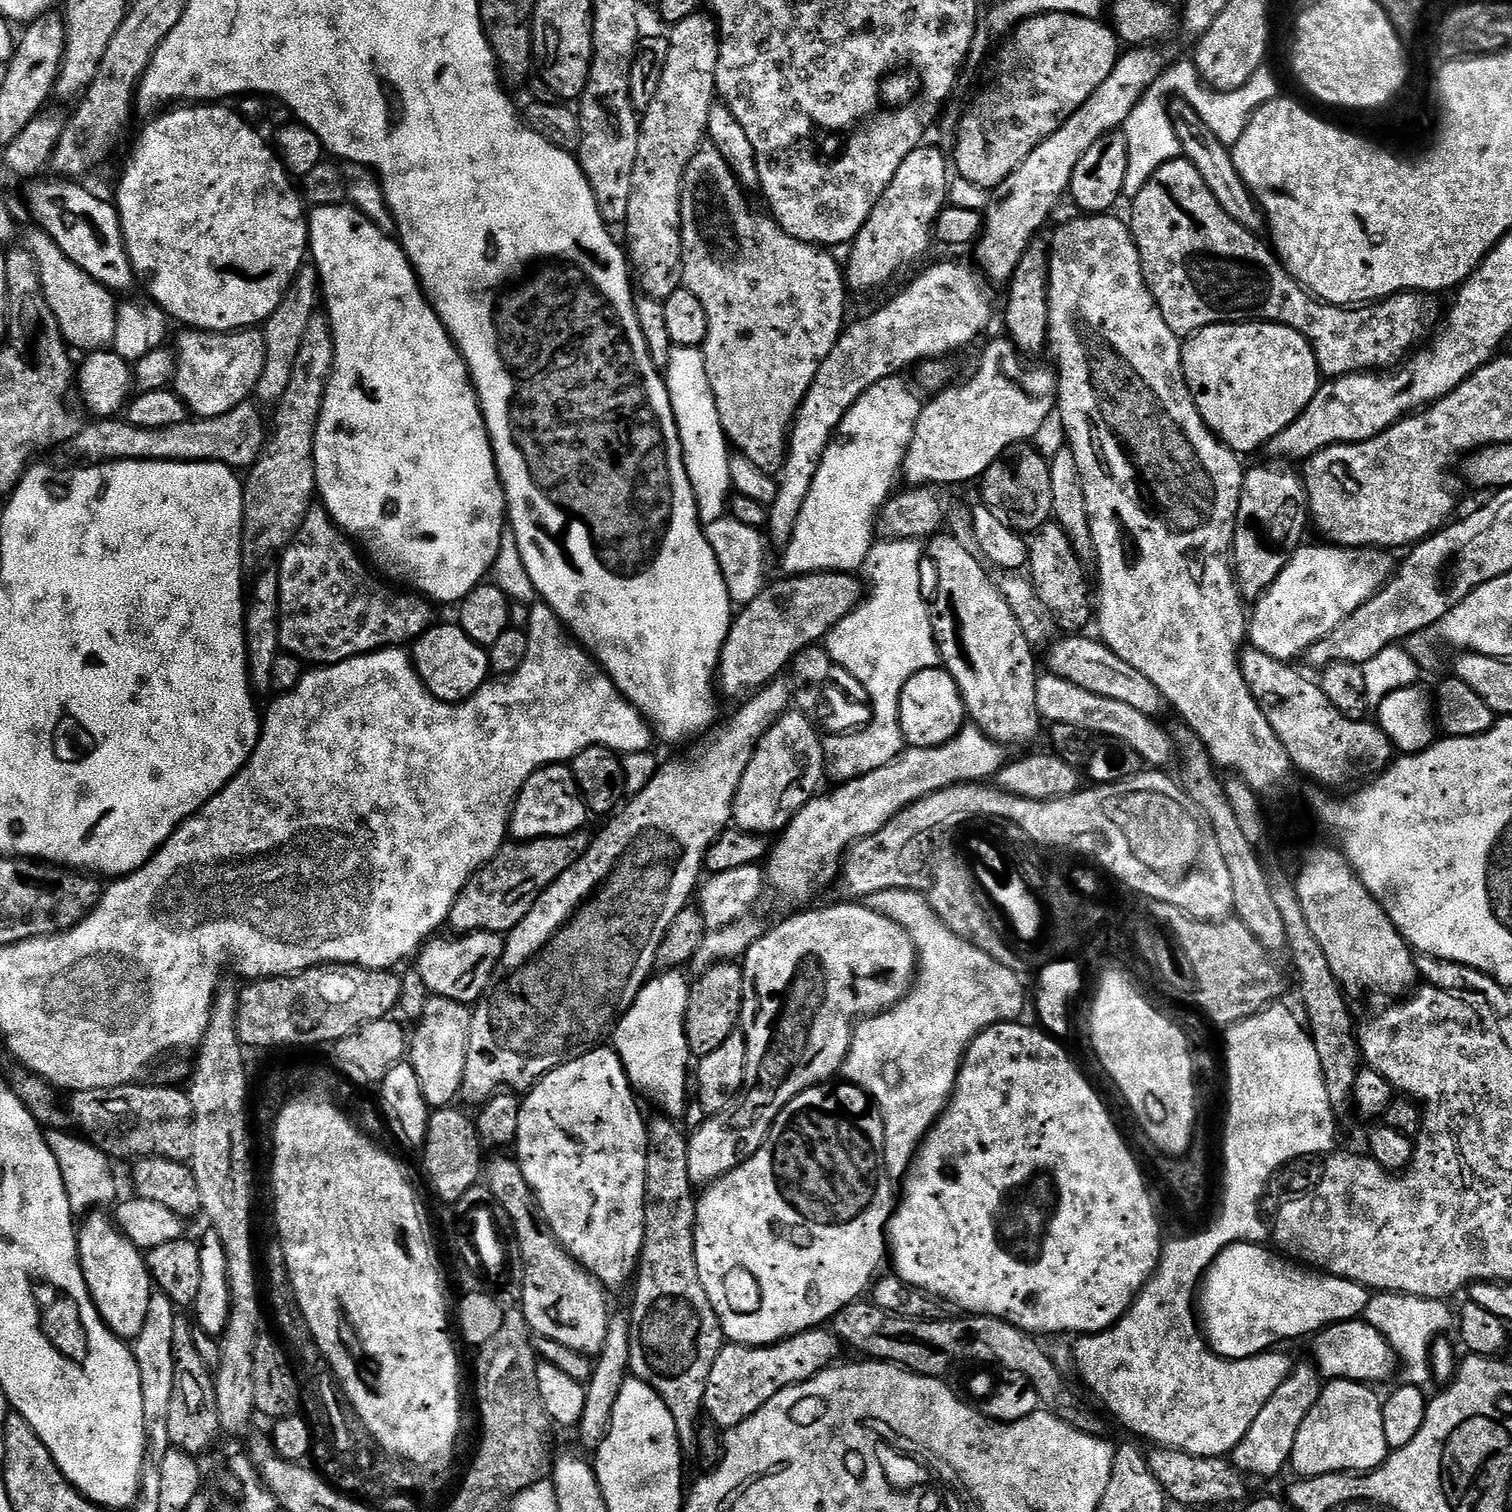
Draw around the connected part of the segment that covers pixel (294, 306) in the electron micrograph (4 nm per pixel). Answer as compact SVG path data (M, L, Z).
M304 266L292 279L288 293L278 302L278 310L264 321L262 331L266 342L266 366L262 366L262 378L258 378L255 399L265 400L269 406L275 405L290 383L290 370L294 370L294 358L298 358L298 346L302 346L302 337L306 335L306 326L310 318L317 315L321 303L320 276L315 267Z

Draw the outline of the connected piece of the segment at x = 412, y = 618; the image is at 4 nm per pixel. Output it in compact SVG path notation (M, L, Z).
M322 506L309 508L296 537L284 547L278 557L280 574L280 646L308 666L337 664L367 652L382 648L404 646L433 627L433 601L419 595L403 596L395 592L383 579L375 580L368 573L369 565L360 561L357 545L340 531L331 514Z

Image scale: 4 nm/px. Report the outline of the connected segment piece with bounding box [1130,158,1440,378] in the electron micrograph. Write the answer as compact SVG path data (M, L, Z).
M1177 158L1165 164L1163 161L1146 186L1142 186L1136 199L1131 201L1130 208L1130 227L1140 255L1144 280L1162 310L1162 318L1166 318L1166 326L1170 326L1170 330L1174 330L1181 338L1215 324L1281 324L1298 330L1298 334L1310 342L1321 377L1335 378L1355 372L1395 368L1417 351L1419 344L1416 343L1423 338L1428 328L1428 316L1436 316L1440 312L1440 304L1436 301L1439 299L1422 292L1401 292L1363 306L1325 304L1317 300L1284 269L1267 243L1264 245L1260 238L1247 232L1242 225L1234 222L1234 218L1230 218L1230 214L1226 214L1226 210L1222 210L1222 206L1218 206L1218 198L1210 194L1210 186L1206 186L1202 174L1198 174L1189 160Z

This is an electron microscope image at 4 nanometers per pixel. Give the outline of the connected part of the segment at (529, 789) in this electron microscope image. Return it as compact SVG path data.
M550 764L539 768L517 796L512 806L510 821L510 836L513 841L537 840L547 836L569 836L585 827L584 819L589 819L590 813L580 797L576 779L571 767L564 764Z

